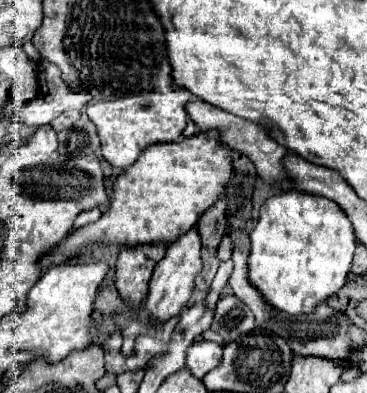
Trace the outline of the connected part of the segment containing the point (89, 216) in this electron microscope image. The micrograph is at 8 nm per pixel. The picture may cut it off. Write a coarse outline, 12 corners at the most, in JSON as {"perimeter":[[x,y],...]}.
{"perimeter":[[90,208],[80,212],[74,228],[94,222],[102,214],[100,208]]}

